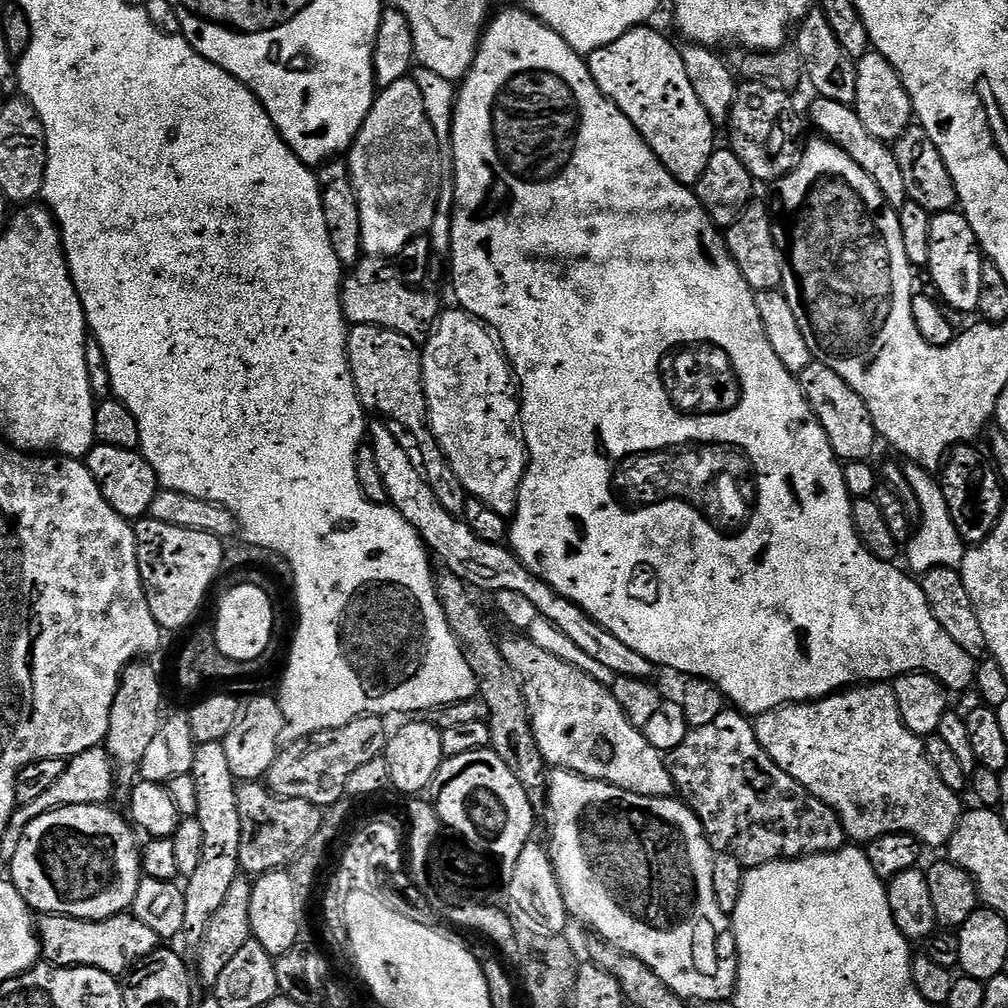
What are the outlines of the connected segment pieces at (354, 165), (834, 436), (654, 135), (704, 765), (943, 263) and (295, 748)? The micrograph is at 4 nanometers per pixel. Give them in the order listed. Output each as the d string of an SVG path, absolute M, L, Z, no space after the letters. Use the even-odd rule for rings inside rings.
M405 78L394 82L394 86L379 89L370 114L366 114L362 130L358 130L356 141L346 153L348 178L352 181L358 198L362 246L369 257L396 258L411 239L429 231L434 222L442 179L440 159L442 153L438 139L426 116L422 93L415 82L411 78Z
M819 362L806 366L806 370L798 373L798 379L802 394L808 399L808 405L818 418L822 430L826 430L826 438L837 460L868 460L876 444L878 445L878 437L870 418L870 410L866 402L862 402L860 395L837 372L830 370L830 366Z
M641 26L631 28L626 34L622 34L622 38L618 38L618 42L610 42L610 46L602 46L602 50L591 52L586 58L586 63L598 90L602 90L604 97L607 100L613 100L618 106L618 110L622 110L622 114L626 114L626 118L630 118L630 122L638 130L638 134L642 134L642 138L650 146L650 150L654 150L654 154L662 162L662 166L666 166L668 173L679 184L694 186L698 182L698 178L702 178L702 170L706 170L706 162L710 162L710 154L717 147L716 132L718 132L718 128L706 114L706 110L702 110L702 102L698 102L698 94L694 94L694 86L690 86L690 77L686 74L686 66L682 66L680 48L677 45L672 45L662 33L655 32L652 26Z
M735 710L727 711L717 711L707 722L696 726L701 728L693 727L686 734L682 746L666 756L675 791L698 818L698 822L702 822L713 853L738 858L738 862L747 870L773 864L775 860L798 860L801 856L837 852L845 847L844 827L836 811L814 798L814 794L794 782L786 770L774 763L770 754L762 750L749 717Z
M953 210L933 215L930 222L930 258L926 272L932 275L932 284L940 291L939 299L953 313L976 312L978 294L982 294L982 266L985 262L978 238L963 212Z
M359 716L346 726L322 730L285 743L266 777L266 787L273 796L302 798L302 802L327 806L345 799L350 774L366 762L385 755L390 728L379 716Z

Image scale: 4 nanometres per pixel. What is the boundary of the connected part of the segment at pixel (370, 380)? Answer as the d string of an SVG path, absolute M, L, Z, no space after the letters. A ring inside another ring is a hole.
M354 324L348 330L348 365L360 403L369 413L377 412L380 415L377 417L391 422L397 429L405 428L408 431L409 438L416 443L416 452L414 448L408 454L410 462L414 462L418 474L422 474L430 490L434 490L434 498L442 502L442 510L446 510L451 516L463 517L464 507L470 497L458 474L454 474L450 462L444 457L432 426L428 423L421 345L389 328Z

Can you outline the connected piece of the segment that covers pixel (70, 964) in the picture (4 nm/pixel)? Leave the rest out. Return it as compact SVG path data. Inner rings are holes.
M44 914L38 920L38 935L40 951L47 963L61 968L97 968L117 978L123 977L129 970L135 968L140 961L147 958L151 952L155 952L162 944L160 936L154 934L150 926L138 922L138 918L131 914L111 916L105 920L79 920L69 916Z

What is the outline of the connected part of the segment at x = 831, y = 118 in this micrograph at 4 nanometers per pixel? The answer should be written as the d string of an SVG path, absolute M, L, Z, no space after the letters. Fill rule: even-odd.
M816 96L813 101L808 108L808 116L806 112L807 123L811 127L813 124L820 131L817 133L823 139L829 140L834 146L841 148L847 156L854 158L854 162L858 162L858 166L862 166L862 170L866 170L866 174L870 174L870 178L874 178L878 190L882 190L886 202L893 208L899 210L903 204L909 203L906 182L902 182L902 170L898 170L898 158L893 145L874 138L874 134L870 134L870 130L866 130L862 118L858 118L853 105L833 102L830 98L821 96Z

